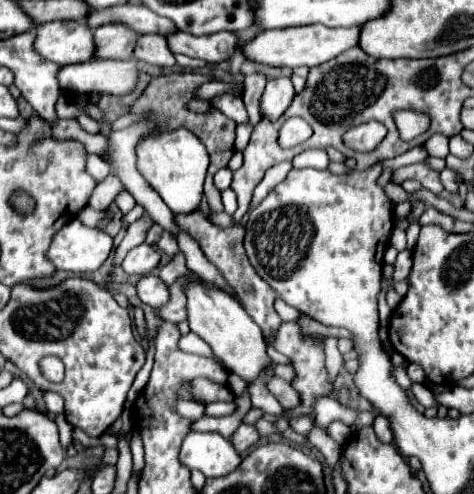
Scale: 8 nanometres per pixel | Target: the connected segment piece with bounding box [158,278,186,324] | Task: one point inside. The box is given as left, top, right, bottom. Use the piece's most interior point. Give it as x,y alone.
175,311

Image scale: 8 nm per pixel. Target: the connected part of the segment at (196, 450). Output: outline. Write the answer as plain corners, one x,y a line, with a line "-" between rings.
190,432
182,442
180,462
190,470
204,472
206,478
218,478
236,470
242,456
218,432

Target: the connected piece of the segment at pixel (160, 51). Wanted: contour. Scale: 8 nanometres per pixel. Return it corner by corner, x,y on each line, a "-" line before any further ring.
142,34
134,48
134,58
156,66
174,66
174,54
168,50
166,38
156,34

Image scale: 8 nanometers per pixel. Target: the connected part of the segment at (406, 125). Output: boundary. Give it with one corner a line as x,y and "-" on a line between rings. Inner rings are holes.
398,112
396,124
398,124
400,136
404,140
412,140
428,128
428,116
426,114
414,114
414,112

